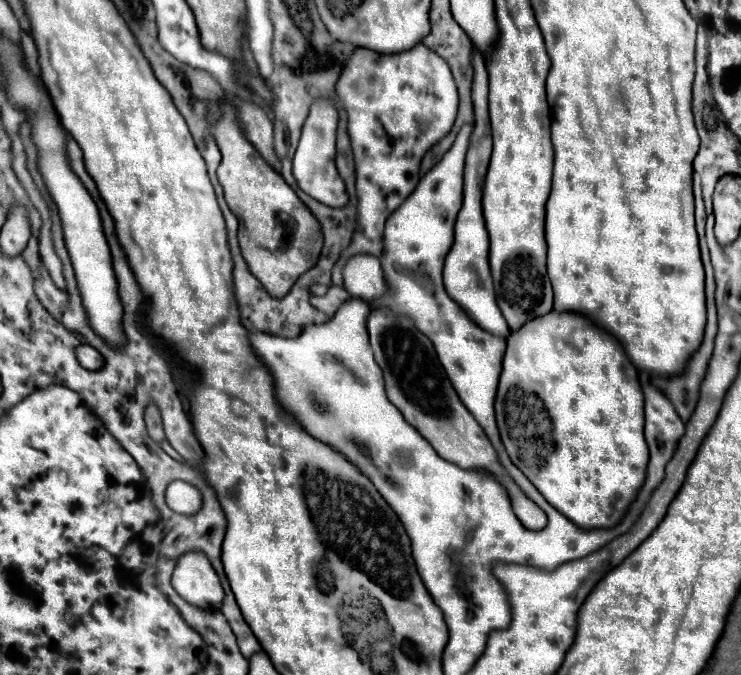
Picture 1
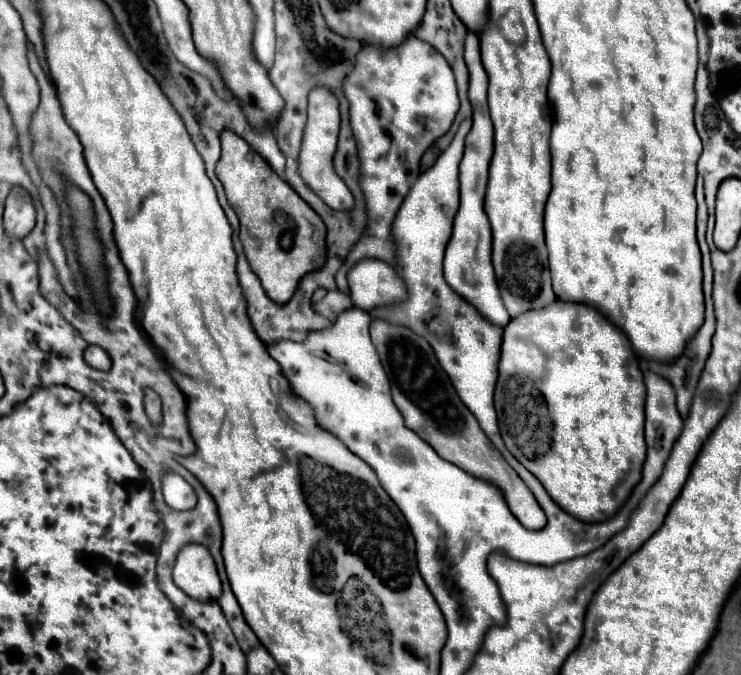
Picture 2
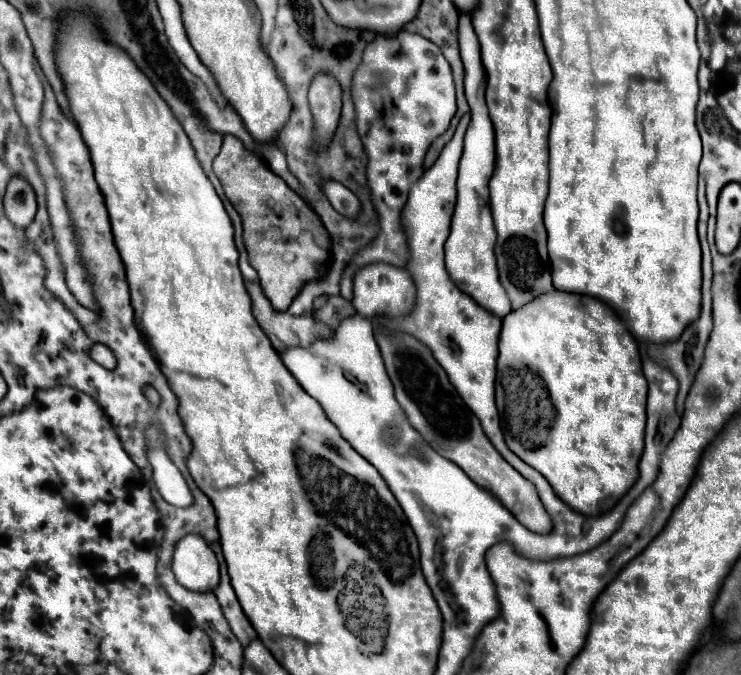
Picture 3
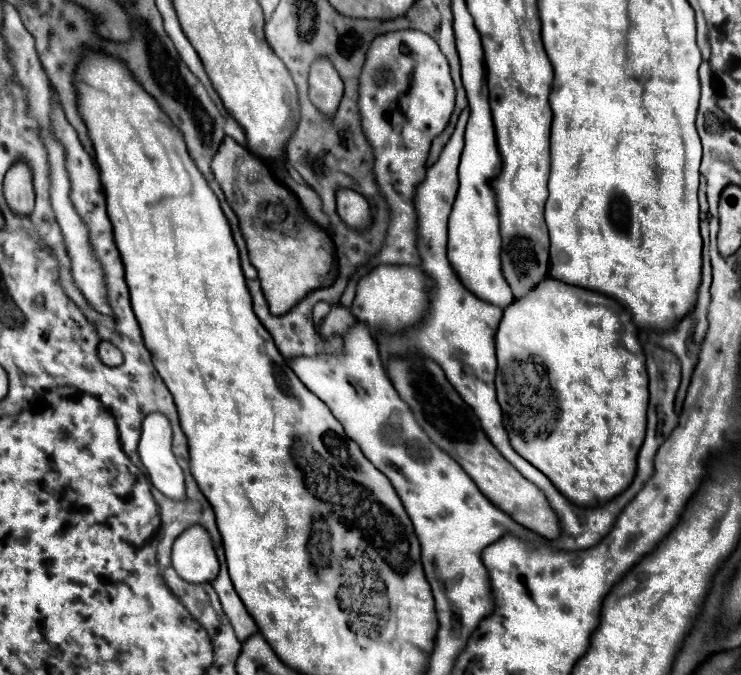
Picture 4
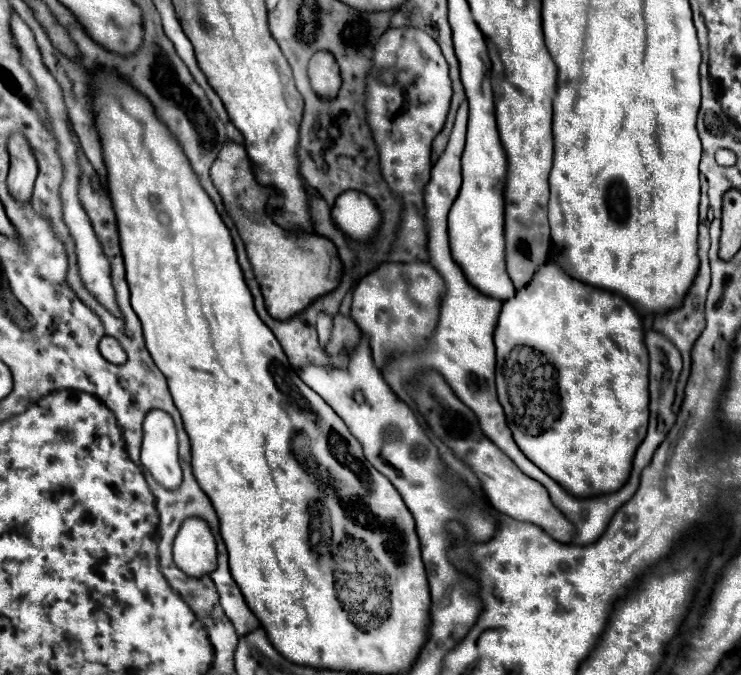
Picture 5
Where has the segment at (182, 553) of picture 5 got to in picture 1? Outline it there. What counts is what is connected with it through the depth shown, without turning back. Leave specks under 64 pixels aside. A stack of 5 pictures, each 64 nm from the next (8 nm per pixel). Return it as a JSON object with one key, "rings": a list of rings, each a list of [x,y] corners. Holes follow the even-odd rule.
{"rings":[[[184,554],[174,568],[172,586],[188,604],[200,610],[218,612],[222,608],[222,582],[204,554]]]}

